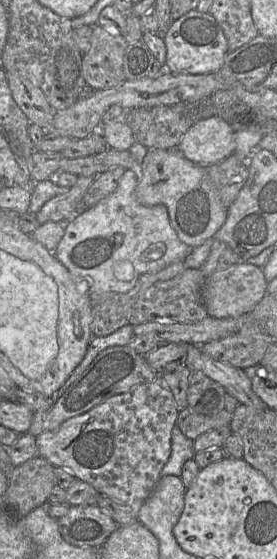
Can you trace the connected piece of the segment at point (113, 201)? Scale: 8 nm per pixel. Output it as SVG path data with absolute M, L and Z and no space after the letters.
M126 169L111 194L64 223L64 235L54 250L54 255L73 275L89 282L90 294L127 293L136 285L141 275L154 274L173 263L183 262L193 249L178 237L165 205L147 207L138 202L137 184L138 171Z

